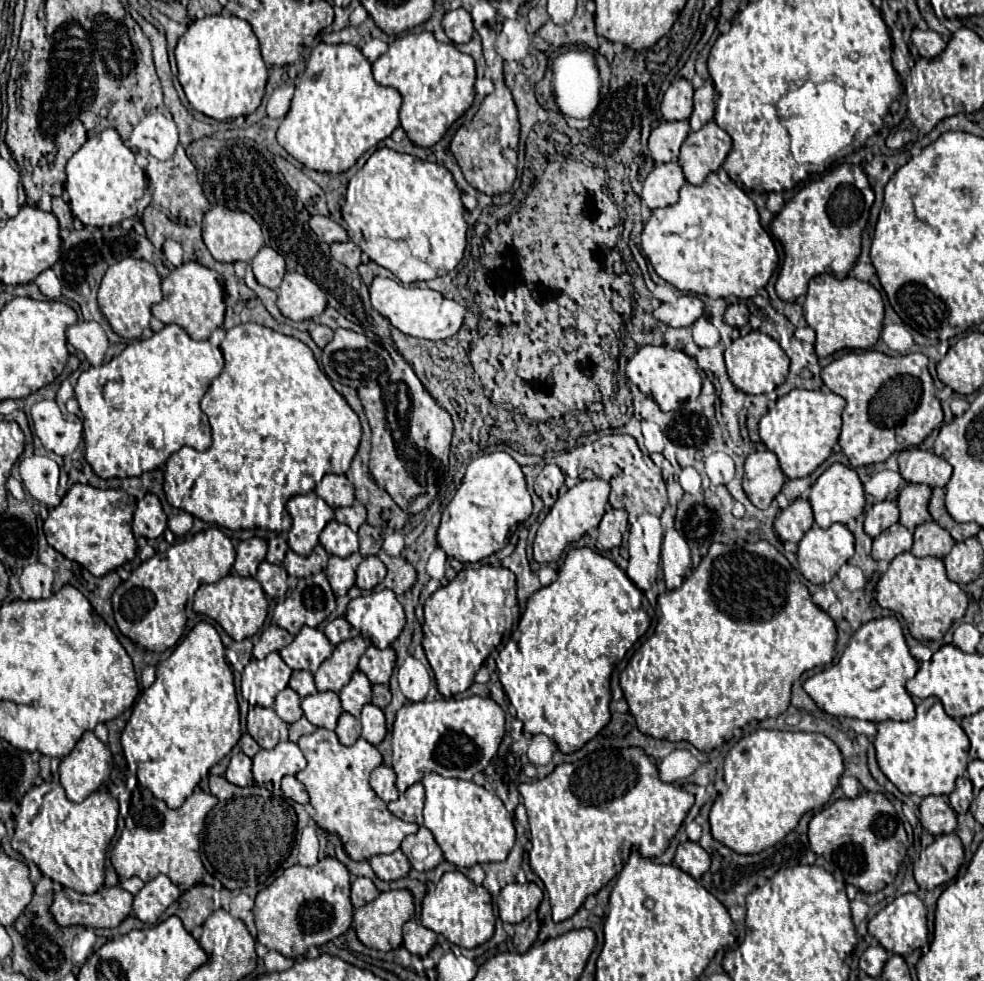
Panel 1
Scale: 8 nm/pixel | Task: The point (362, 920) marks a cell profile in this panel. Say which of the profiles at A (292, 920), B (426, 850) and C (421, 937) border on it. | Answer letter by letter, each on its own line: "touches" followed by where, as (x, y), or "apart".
A: touches (352, 917)
B: apart
C: touches (401, 930)

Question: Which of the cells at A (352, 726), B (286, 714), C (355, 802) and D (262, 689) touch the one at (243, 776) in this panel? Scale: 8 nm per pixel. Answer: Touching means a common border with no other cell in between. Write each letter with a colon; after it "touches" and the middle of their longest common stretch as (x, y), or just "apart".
A: apart
B: apart
C: apart
D: apart

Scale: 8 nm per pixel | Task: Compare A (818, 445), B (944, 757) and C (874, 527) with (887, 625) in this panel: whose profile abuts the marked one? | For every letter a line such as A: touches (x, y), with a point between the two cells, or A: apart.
A: apart
B: touches (902, 720)
C: apart

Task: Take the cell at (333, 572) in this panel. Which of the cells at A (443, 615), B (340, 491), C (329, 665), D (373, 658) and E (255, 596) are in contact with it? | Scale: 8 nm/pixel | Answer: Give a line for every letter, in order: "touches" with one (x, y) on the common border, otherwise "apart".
A: apart
B: apart
C: apart
D: apart
E: apart

